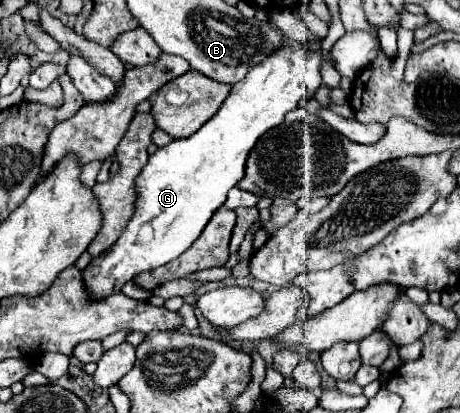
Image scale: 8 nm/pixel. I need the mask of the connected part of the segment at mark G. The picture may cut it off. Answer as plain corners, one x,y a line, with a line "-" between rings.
285,40
285,46
267,56
261,64
251,68
247,76
231,86
231,92
219,112
199,128
189,138
179,138
173,140
171,144
159,148
153,156
149,156
149,162
141,170
141,174
135,180
135,212
129,218
125,232
119,236
119,240
103,254
93,258
89,266
83,270
83,284
87,288
87,296
93,300
103,300
111,294
121,292
123,284
133,280
137,274
155,270
159,266
165,266
167,262
179,258
203,232
211,216
215,214
217,208
223,206
227,200
227,192
237,186
237,182
243,178
245,170
245,160
249,156
249,150
255,146
255,142
271,128
279,126
285,118
287,112
299,106
301,98
305,94
315,94
317,88
321,86
321,54
319,52
309,52
303,44
295,40

